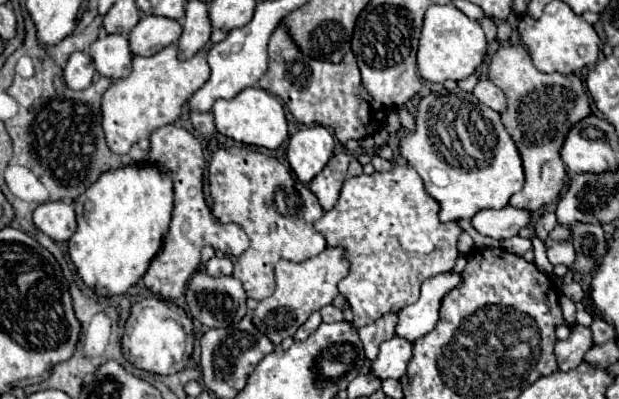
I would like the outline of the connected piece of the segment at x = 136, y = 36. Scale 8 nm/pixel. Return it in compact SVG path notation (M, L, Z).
M141 17L135 29L129 33L129 49L133 55L151 57L161 49L175 45L181 37L181 25L167 17Z

